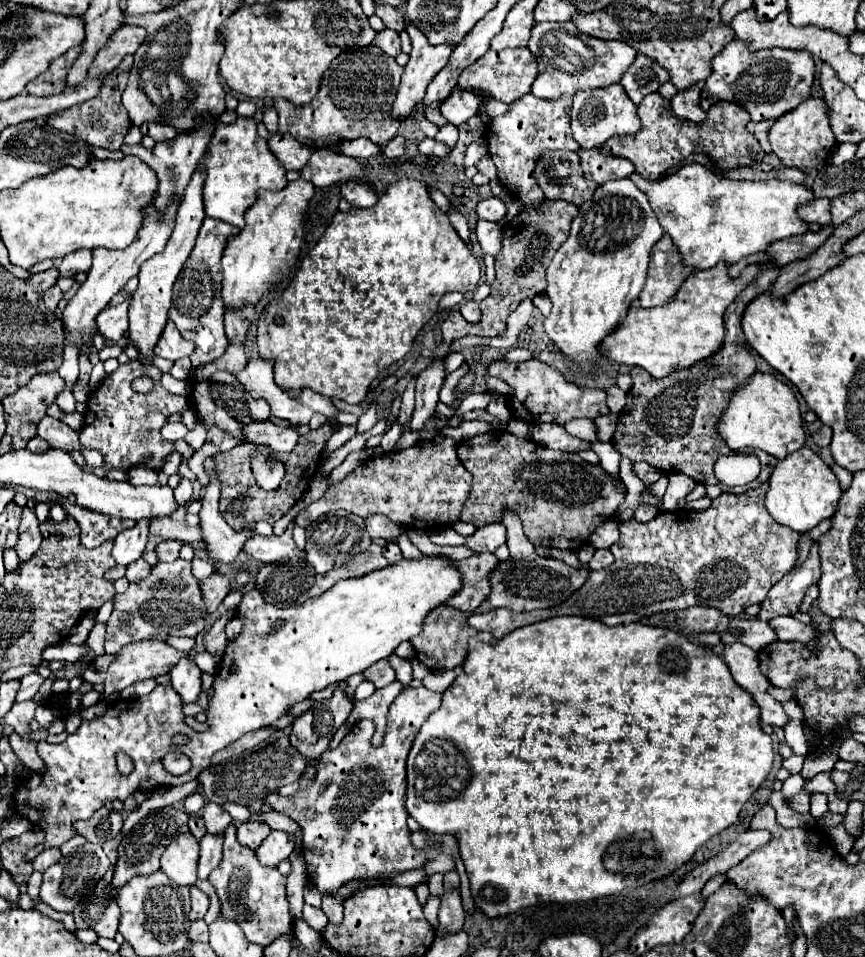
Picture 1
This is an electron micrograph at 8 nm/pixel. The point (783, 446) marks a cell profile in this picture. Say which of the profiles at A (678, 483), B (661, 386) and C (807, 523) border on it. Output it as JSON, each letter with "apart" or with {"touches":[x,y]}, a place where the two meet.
{"A":"apart","B":{"touches":[726,407]},"C":{"touches":[791,452]}}

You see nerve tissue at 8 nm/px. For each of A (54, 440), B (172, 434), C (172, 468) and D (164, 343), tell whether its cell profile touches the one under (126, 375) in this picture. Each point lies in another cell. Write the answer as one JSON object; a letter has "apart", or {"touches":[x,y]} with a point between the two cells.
{"A":{"touches":[79,440]},"B":{"touches":[163,436]},"C":{"touches":[165,460]},"D":"apart"}

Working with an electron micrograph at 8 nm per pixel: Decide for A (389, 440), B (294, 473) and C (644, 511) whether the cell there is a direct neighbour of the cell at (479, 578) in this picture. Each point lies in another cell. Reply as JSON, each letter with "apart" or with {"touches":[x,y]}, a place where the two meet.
{"A":"apart","B":"apart","C":"apart"}

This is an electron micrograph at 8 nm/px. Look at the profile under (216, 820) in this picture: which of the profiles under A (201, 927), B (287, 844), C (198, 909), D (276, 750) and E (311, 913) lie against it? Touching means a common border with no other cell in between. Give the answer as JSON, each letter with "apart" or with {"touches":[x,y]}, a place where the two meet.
{"A":"apart","B":"apart","C":"apart","D":{"touches":[214,802]},"E":"apart"}

